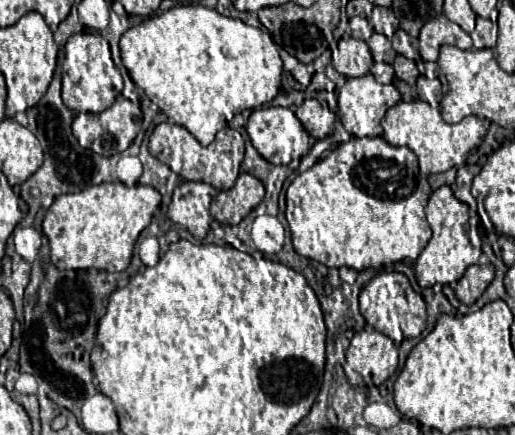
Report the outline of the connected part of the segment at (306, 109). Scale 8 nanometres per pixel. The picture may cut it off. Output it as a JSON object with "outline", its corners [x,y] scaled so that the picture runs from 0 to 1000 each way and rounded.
{"outline":[[[590,230],[575,253],[571,262],[579,267],[579,276],[590,285],[590,294],[598,299],[602,313],[625,322],[633,313],[641,313],[649,303],[649,257],[641,257],[633,248],[633,239],[625,239],[621,230]]]}

